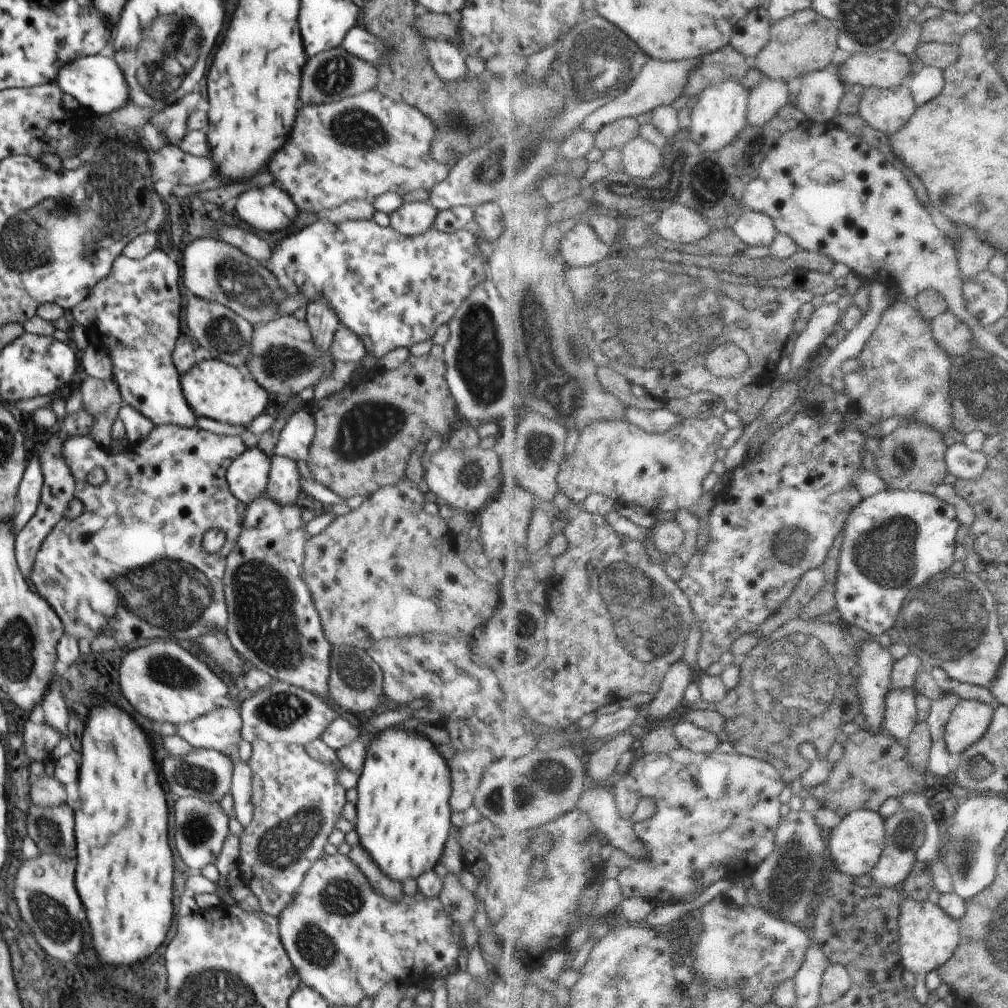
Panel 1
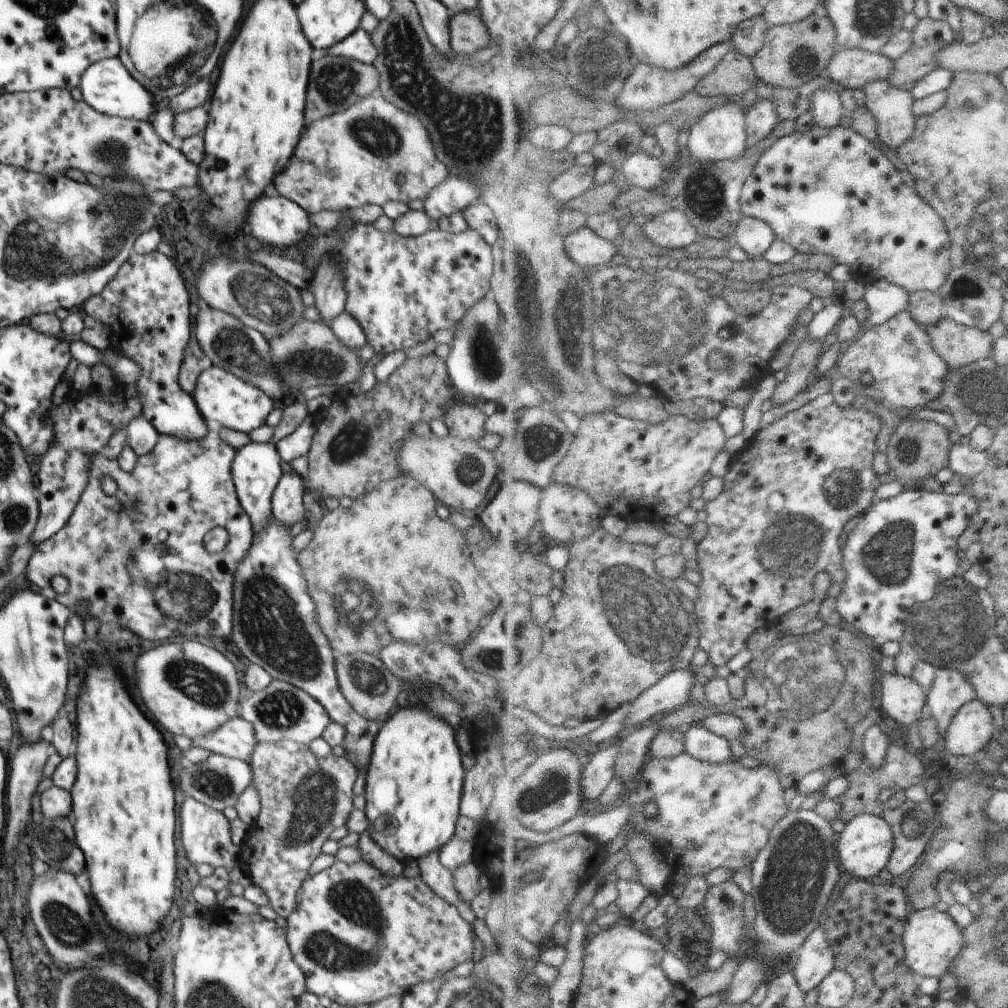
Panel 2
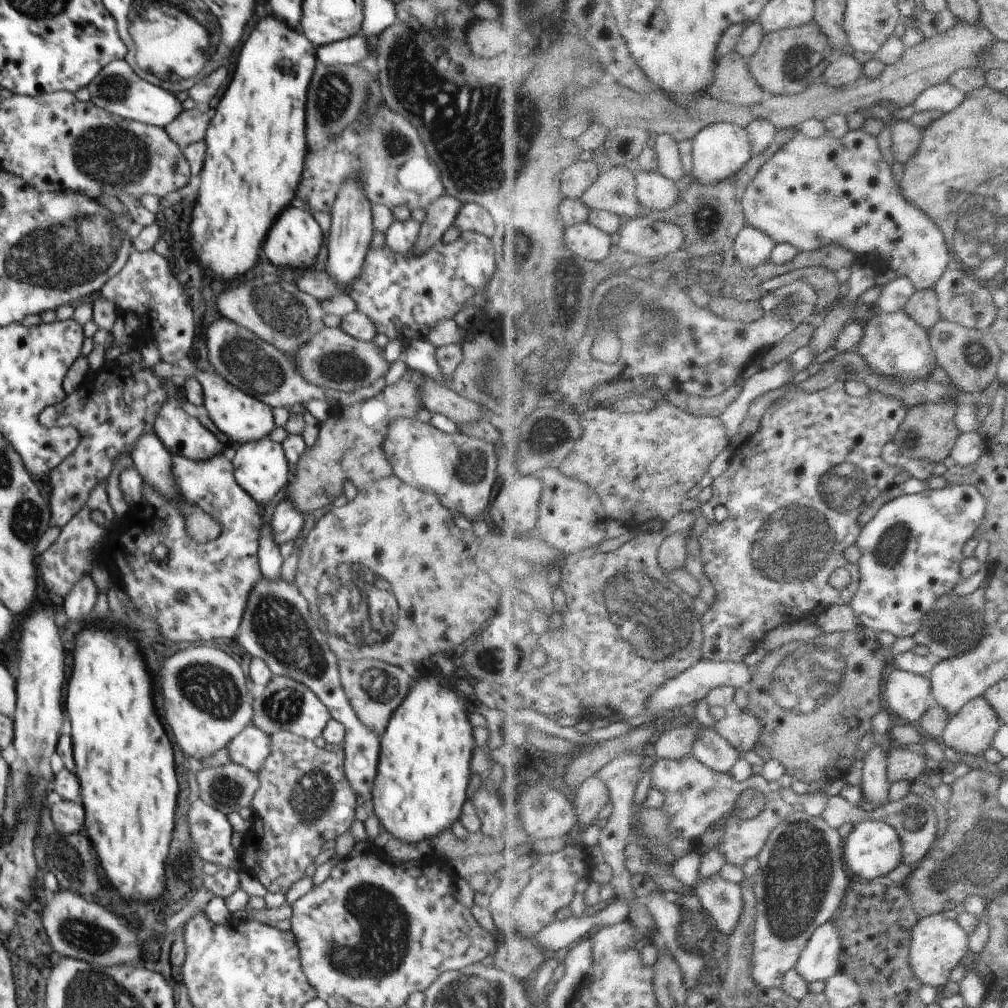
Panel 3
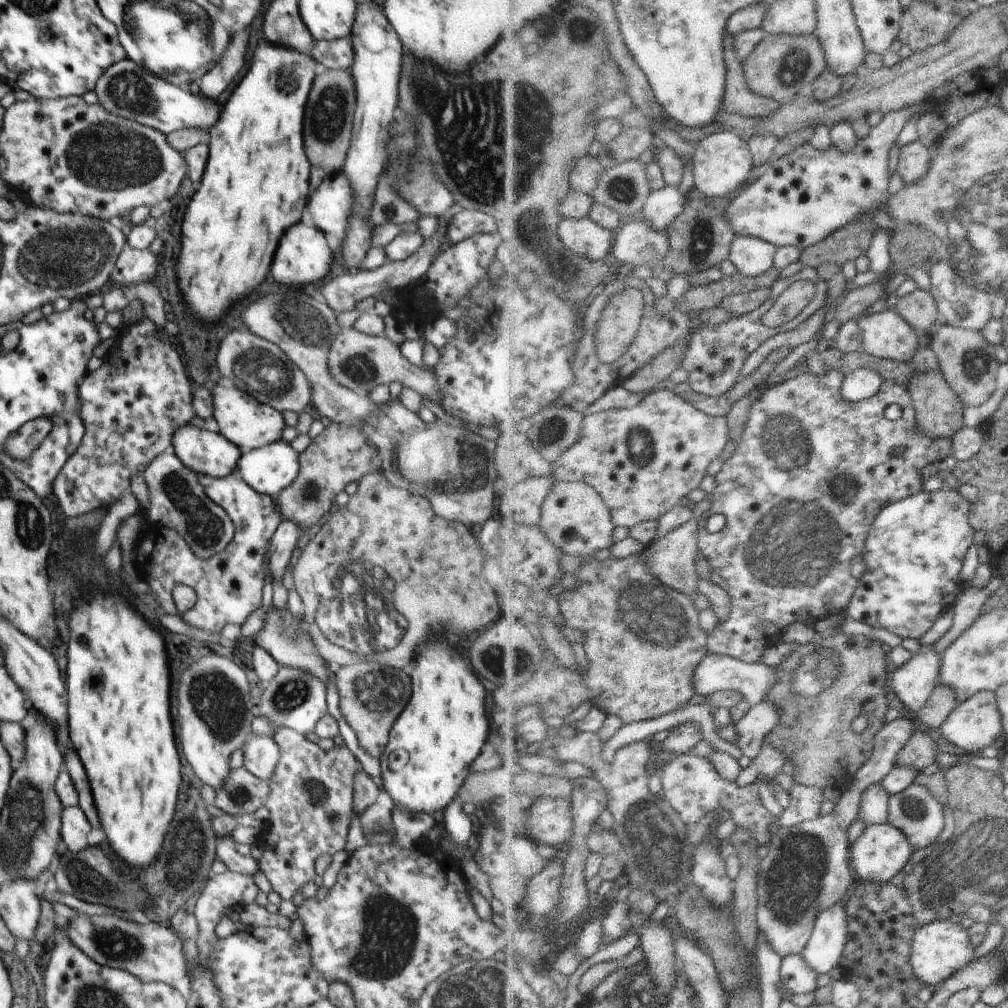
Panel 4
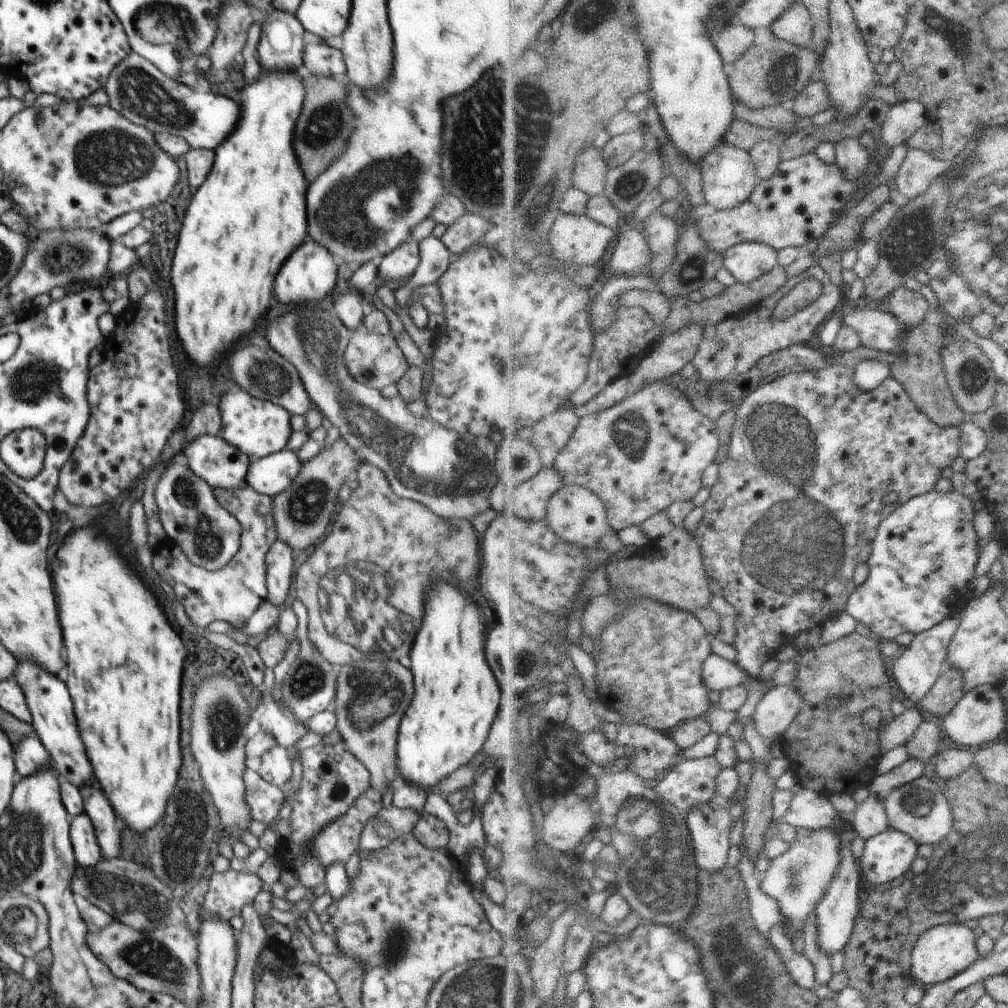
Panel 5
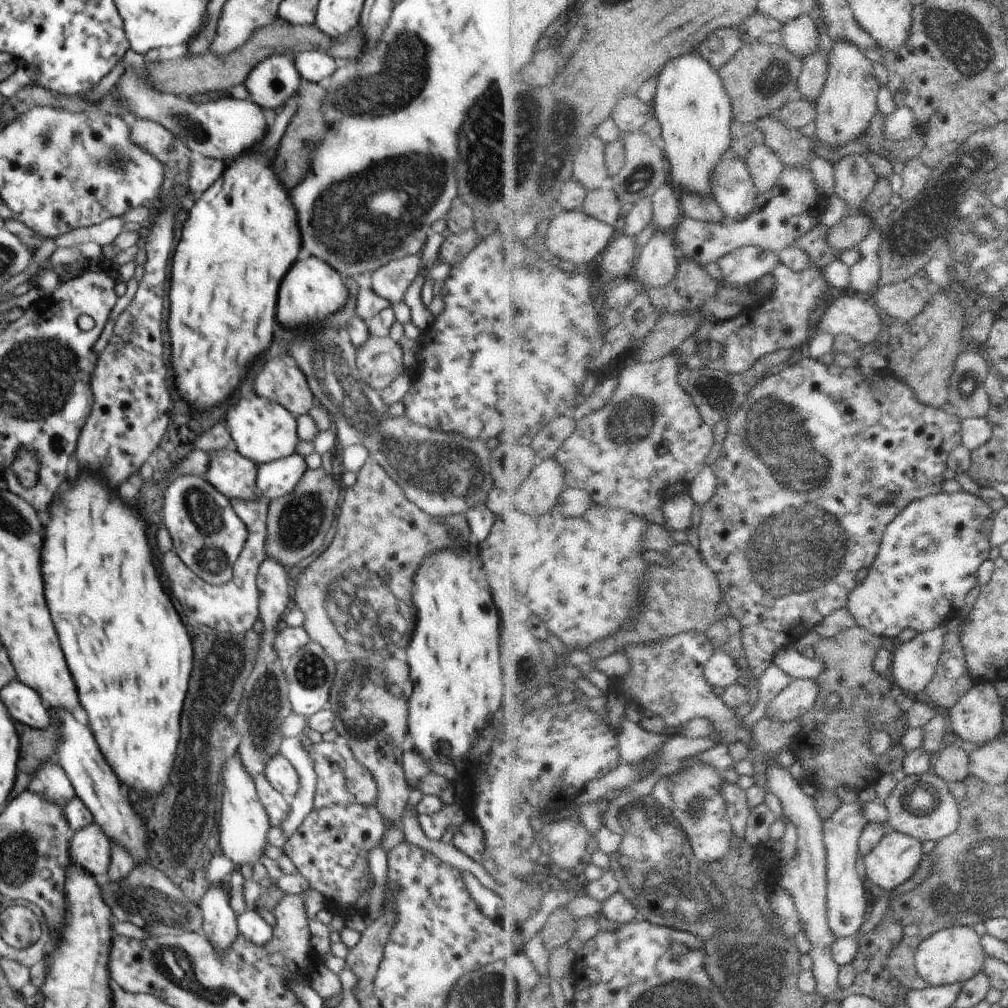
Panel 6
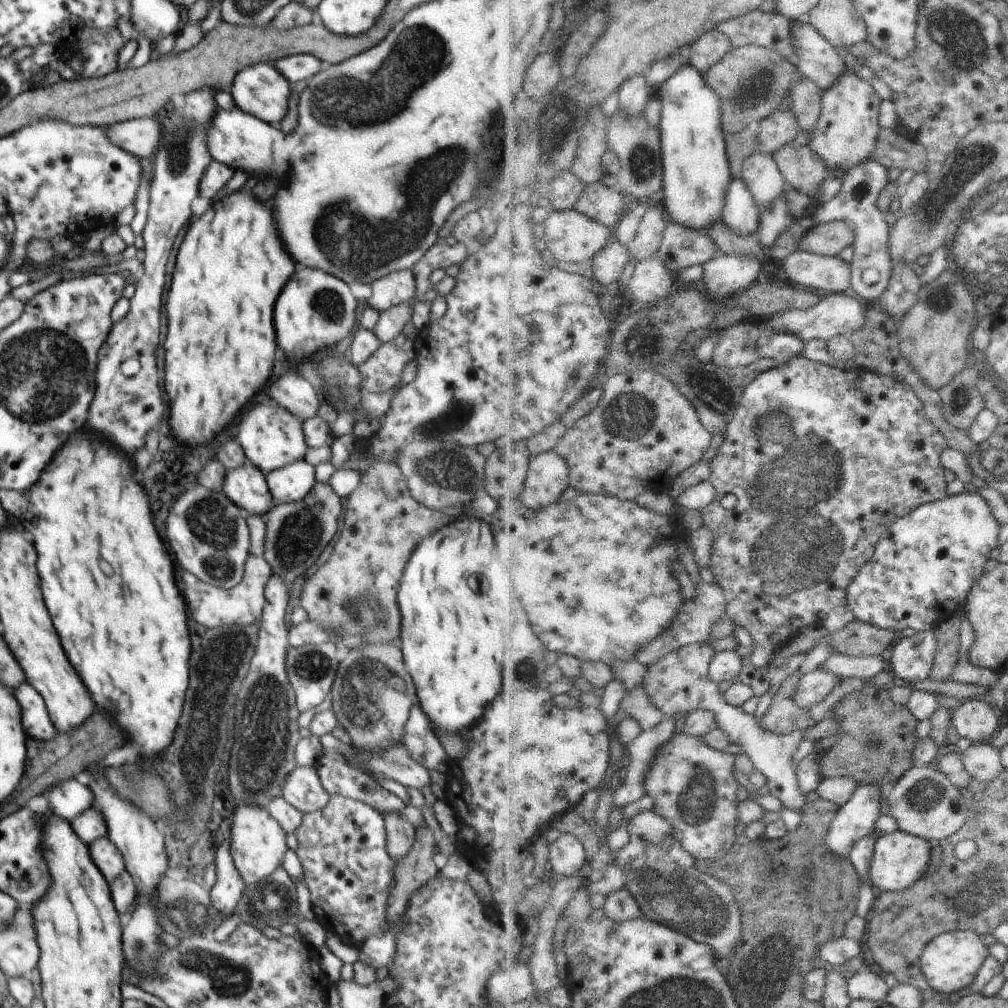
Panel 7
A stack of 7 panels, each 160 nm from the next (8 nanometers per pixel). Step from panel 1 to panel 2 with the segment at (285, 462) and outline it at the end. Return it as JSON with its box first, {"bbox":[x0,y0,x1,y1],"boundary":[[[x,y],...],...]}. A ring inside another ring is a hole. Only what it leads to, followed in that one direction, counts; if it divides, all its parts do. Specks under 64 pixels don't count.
{"bbox":[271,474,306,529],"boundary":[[[284,474],[274,490],[271,510],[276,523],[291,529],[298,522],[304,522],[306,512],[303,506],[303,480],[299,475]]]}

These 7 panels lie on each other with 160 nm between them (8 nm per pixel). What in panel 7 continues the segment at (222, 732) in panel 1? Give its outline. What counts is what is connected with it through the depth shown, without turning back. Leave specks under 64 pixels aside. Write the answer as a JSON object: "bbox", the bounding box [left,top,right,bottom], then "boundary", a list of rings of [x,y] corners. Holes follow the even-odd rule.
{"bbox":[282,766,330,814],"boundary":[[[296,766],[283,784],[282,797],[302,814],[322,810],[330,800],[330,795],[321,785],[316,766]]]}

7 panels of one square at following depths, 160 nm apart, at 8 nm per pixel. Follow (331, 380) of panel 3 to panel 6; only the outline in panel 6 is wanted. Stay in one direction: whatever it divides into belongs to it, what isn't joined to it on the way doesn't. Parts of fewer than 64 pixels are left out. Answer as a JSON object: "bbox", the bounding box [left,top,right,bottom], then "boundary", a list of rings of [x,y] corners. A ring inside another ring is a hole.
{"bbox":[355,335,406,392],"boundary":[[[370,335],[355,351],[355,364],[359,376],[372,389],[380,392],[406,369],[402,348],[390,337]]]}

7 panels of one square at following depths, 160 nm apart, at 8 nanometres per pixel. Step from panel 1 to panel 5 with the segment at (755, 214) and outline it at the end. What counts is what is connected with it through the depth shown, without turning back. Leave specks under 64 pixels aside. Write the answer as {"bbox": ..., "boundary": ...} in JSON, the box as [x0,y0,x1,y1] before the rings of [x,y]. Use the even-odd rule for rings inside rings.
{"bbox":[725,243,779,283],"boundary":[[[742,243],[725,252],[725,266],[743,283],[762,278],[779,264],[779,250],[766,243]]]}

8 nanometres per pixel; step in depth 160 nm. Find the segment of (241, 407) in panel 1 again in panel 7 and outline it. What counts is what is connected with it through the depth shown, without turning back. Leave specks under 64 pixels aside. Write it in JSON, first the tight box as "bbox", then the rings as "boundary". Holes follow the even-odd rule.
{"bbox":[236,404,309,475],"boundary":[[[256,404],[252,410],[246,410],[236,440],[242,445],[248,462],[259,468],[265,475],[273,470],[300,461],[309,449],[302,433],[303,422],[289,410],[274,404]]]}

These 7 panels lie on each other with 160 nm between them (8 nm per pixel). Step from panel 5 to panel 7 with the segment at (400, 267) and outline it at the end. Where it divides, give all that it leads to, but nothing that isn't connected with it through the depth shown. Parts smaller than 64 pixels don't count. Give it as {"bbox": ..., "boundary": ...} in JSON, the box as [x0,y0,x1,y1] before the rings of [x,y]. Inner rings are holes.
{"bbox":[367,269,415,313],"boundary":[[[411,269],[391,272],[371,282],[371,285],[372,296],[367,303],[380,313],[390,307],[408,303],[415,296],[415,276]]]}

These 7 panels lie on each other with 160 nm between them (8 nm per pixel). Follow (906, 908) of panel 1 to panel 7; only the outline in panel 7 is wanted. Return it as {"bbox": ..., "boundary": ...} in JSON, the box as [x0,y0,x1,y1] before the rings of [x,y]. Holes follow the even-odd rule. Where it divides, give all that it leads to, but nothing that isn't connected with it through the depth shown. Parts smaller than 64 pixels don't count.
{"bbox":[922,931,988,995],"boundary":[[[950,931],[936,937],[924,951],[922,955],[923,969],[927,979],[932,987],[943,994],[957,995],[962,989],[965,989],[976,978],[981,964],[988,958],[988,947],[983,939],[974,931]]]}

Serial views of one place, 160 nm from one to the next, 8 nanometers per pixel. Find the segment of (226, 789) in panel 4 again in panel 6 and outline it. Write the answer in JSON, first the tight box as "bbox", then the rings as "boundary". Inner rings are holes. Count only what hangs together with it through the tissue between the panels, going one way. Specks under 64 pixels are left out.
{"bbox":[253,774,290,827],"boundary":[[[256,774],[253,780],[270,825],[280,827],[280,824],[286,820],[286,816],[290,814],[290,802],[270,785],[264,774]]]}

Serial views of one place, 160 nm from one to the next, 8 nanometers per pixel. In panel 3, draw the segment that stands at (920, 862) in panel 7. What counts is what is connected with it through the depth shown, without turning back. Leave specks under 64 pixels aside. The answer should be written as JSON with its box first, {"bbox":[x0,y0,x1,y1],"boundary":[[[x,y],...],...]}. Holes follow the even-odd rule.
{"bbox":[845,820,904,881],"boundary":[[[866,820],[855,826],[846,839],[845,858],[848,860],[849,870],[869,881],[887,881],[888,874],[892,874],[896,868],[902,865],[904,859],[903,839],[899,831],[891,823]]]}

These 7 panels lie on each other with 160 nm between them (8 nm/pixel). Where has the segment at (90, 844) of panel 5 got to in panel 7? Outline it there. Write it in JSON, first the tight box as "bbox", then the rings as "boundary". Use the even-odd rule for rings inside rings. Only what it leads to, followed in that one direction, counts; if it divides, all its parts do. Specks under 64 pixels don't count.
{"bbox":[88,837,125,885],"boundary":[[[106,837],[88,846],[94,864],[100,869],[107,883],[111,885],[125,871],[122,853]]]}

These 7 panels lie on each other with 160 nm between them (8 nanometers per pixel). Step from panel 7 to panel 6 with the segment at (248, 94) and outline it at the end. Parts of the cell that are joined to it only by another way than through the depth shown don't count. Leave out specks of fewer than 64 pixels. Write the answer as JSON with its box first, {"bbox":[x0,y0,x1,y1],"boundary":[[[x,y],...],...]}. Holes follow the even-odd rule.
{"bbox":[244,54,302,111],"boundary":[[[272,54],[248,74],[244,82],[250,98],[260,109],[279,111],[294,97],[302,82],[292,54]]]}

